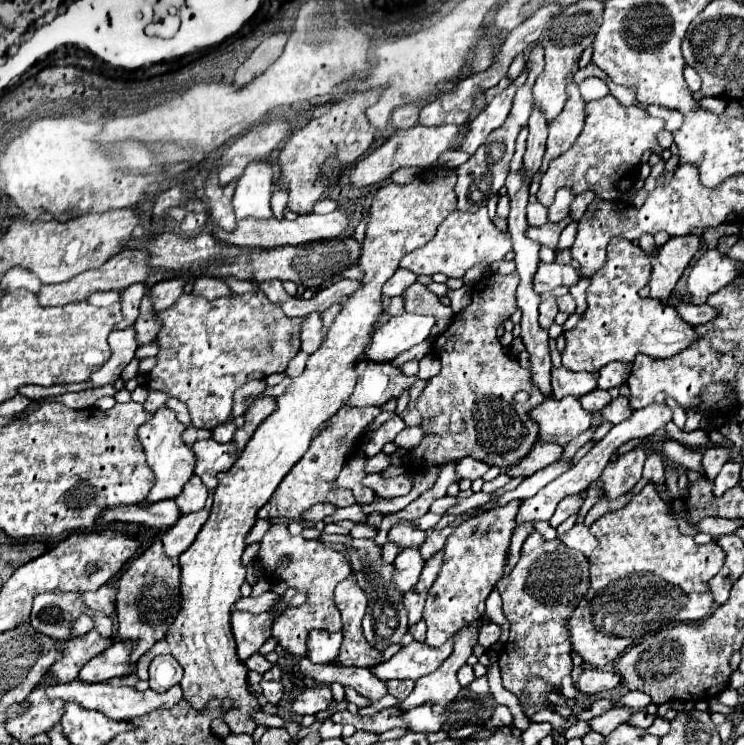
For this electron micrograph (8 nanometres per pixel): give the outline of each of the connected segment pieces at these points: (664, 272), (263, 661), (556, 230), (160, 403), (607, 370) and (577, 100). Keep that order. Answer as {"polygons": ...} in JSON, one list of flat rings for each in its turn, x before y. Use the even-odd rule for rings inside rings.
{"polygons":[[[682,235,672,237,656,255,650,275,650,297,658,301,666,301,672,293,676,281,684,273,690,259,696,255,700,247,698,235]],[[252,655,246,659,246,667,252,671,258,671,258,673,266,673,268,669,272,669,272,663,262,655]],[[562,219,560,223,544,223,544,225,538,225,538,227,528,227,528,237,550,247,550,249,556,249,558,247,558,237,562,233,562,229,570,223,572,219]],[[148,391,148,399,144,403,144,409,150,411,150,413,156,413,160,407,166,407,166,401,168,401,168,395,166,393]],[[612,361,612,363,604,365,598,371,598,387,600,389,620,387,622,383,626,383,630,369,632,369,632,363,624,363,624,361]],[[572,81,566,87,568,91,568,103,564,105,564,111,548,125,548,143,546,143,546,155,540,167,540,173,546,173,550,159,562,155,564,151,570,149,574,139,580,135,586,119,586,101,582,99,578,85]]]}

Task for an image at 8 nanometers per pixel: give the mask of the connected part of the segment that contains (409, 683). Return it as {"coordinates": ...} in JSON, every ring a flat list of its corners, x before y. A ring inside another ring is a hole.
{"coordinates":[[389,680,386,682,388,693,402,702,412,692,415,682,412,680]]}

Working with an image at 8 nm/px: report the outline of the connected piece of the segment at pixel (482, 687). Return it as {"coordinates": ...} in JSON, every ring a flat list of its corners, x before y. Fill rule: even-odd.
{"coordinates":[[484,675,484,677,478,677,478,679,474,679,474,681,470,683,468,691,476,693,476,695,480,695,480,697,488,695,488,693,490,693,490,687,488,687,488,675]]}

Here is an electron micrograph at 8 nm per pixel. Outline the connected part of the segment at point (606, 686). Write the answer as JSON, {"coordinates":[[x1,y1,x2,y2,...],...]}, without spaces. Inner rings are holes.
{"coordinates":[[584,669,580,679,576,681,576,687,584,693,596,695,602,691,610,691,620,685,620,675,614,671,604,671,604,669]]}

